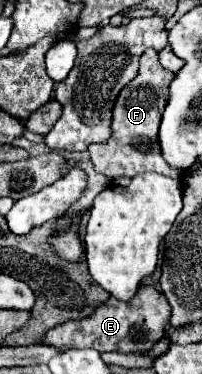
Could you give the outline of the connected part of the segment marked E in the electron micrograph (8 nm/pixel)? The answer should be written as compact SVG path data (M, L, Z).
M141 286L133 302L117 302L115 298L109 298L89 318L65 322L49 330L49 334L45 334L43 344L51 344L61 350L95 348L99 352L145 352L151 350L157 340L163 338L163 328L167 322L169 322L167 298L153 286Z

